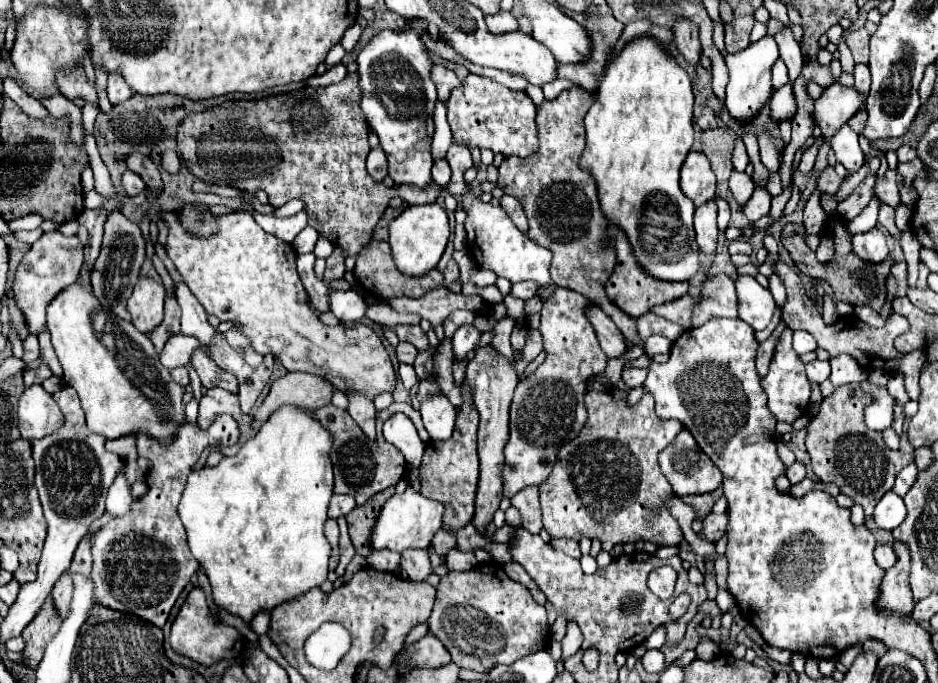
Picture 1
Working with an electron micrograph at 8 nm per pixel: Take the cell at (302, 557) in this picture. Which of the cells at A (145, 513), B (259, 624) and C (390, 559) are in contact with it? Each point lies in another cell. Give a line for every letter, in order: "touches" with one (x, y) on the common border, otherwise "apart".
A: touches (183, 523)
B: touches (257, 614)
C: apart

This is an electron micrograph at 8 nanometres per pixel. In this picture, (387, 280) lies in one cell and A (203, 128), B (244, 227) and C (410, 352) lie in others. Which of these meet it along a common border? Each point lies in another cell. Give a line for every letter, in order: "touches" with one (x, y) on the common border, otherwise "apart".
A: touches (363, 246)
B: apart
C: apart

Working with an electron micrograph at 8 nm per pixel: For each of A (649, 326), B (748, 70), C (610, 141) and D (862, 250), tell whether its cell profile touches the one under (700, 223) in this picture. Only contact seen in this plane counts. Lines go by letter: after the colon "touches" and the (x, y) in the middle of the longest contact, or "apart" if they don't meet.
A: apart
B: apart
C: touches (694, 231)
D: apart

